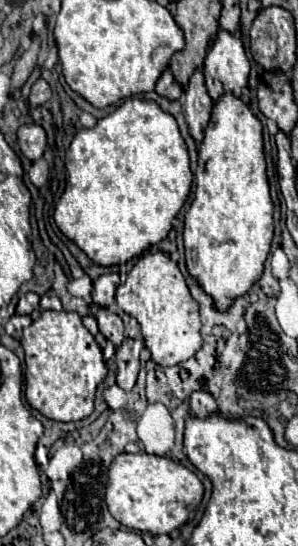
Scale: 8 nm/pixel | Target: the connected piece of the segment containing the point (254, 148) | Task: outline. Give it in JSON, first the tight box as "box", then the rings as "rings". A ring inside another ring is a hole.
{"box":[184,92,274,310],"rings":[[[232,92],[222,94],[212,106],[212,118],[204,130],[204,140],[198,146],[198,156],[206,156],[204,164],[196,174],[196,194],[190,210],[186,212],[184,246],[188,272],[200,282],[206,294],[210,294],[218,310],[226,310],[234,298],[246,294],[250,286],[262,276],[264,260],[270,252],[274,234],[274,204],[270,196],[266,160],[264,160],[264,138],[262,122],[250,110],[250,106]]]}

